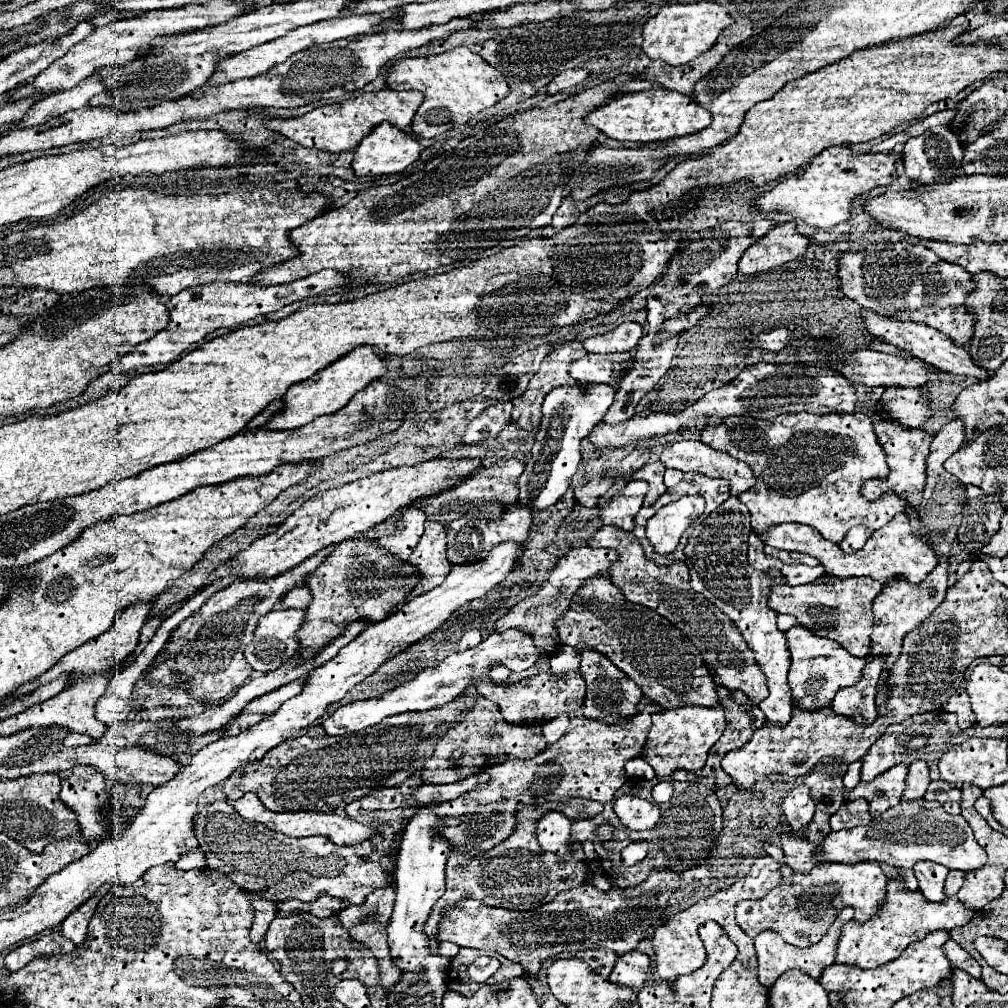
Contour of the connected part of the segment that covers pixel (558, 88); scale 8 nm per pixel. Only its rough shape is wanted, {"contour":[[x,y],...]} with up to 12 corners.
{"contour":[[582,68],[560,72],[548,86],[548,94],[562,92],[588,78]]}

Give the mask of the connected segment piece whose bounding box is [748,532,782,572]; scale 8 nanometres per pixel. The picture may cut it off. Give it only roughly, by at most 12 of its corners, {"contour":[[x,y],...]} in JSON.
{"contour":[[758,534],[748,540],[748,564],[754,570],[782,568],[778,558],[766,556]]}

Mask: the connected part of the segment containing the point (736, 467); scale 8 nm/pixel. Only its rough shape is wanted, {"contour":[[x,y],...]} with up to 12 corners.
{"contour":[[698,440],[664,448],[666,468],[724,478],[732,496],[754,484],[748,464]]}

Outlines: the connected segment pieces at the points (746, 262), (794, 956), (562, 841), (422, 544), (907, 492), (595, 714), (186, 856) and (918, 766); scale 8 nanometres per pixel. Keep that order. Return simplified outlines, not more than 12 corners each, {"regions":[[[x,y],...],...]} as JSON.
{"regions":[[[794,222],[774,226],[740,258],[748,276],[800,258],[810,240]],[[848,906],[828,934],[796,948],[774,930],[754,938],[758,980],[764,988],[788,970],[818,978],[834,962],[840,928]],[[546,812],[536,824],[542,850],[572,858],[570,820]],[[426,522],[410,554],[416,586],[406,600],[440,586],[450,572],[446,526]],[[868,402],[890,476],[870,480],[870,500],[886,490],[918,506],[932,436],[876,416]],[[580,648],[582,714],[606,724],[636,714],[642,692],[604,654]],[[188,850],[175,867],[181,871],[206,867],[202,850]],[[926,762],[908,766],[902,802],[924,798],[930,776]]]}

